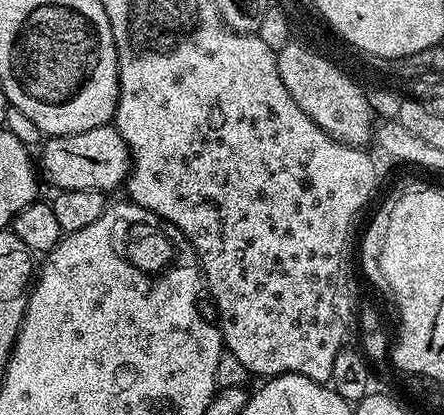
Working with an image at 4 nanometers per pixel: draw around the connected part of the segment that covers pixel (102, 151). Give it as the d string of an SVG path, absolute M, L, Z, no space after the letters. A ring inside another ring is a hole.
M113 125L94 127L76 135L57 135L48 138L43 145L43 152L37 155L42 178L46 182L48 179L59 191L89 189L112 193L118 187L120 190L131 174L131 154L121 133Z

